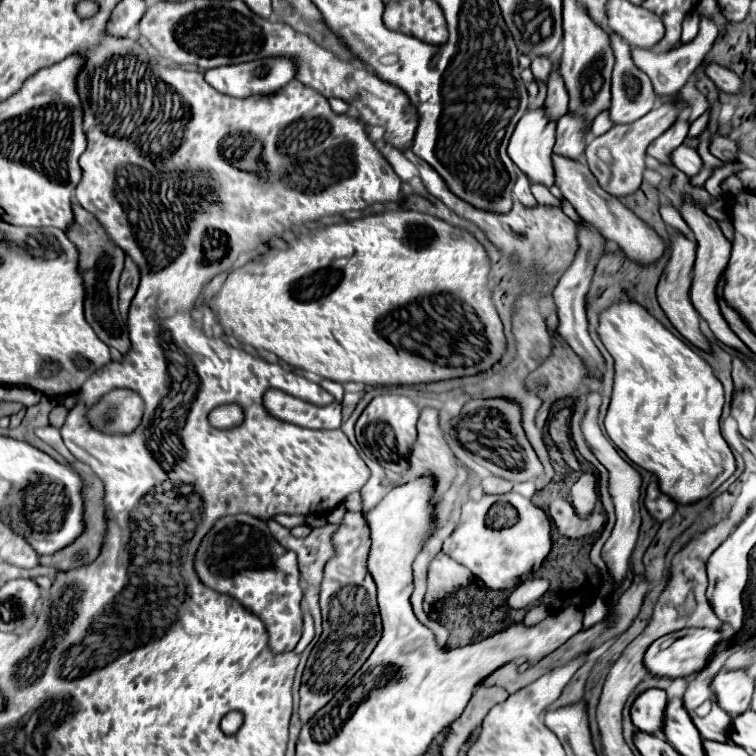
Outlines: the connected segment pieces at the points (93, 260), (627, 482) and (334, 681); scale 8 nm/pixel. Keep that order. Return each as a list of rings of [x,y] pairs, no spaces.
[[[74,202],[74,226],[68,230],[68,238],[80,252],[80,272],[82,278],[86,278],[86,320],[90,322],[98,338],[102,338],[110,348],[116,348],[120,354],[124,354],[132,348],[128,328],[118,312],[118,280],[124,268],[124,252],[108,240],[96,218],[88,214],[78,202]]]
[[[592,392],[592,396],[588,398],[588,410],[580,422],[580,430],[582,430],[582,436],[586,440],[586,444],[590,446],[592,454],[596,456],[596,460],[608,470],[608,490],[610,490],[610,496],[614,500],[614,506],[616,506],[616,526],[612,530],[612,536],[606,540],[604,548],[602,548],[602,560],[606,562],[608,566],[608,572],[614,576],[616,580],[616,588],[620,586],[626,570],[628,570],[628,560],[630,560],[630,554],[634,550],[634,544],[636,544],[636,538],[638,538],[638,528],[640,528],[640,486],[642,486],[642,476],[638,474],[638,470],[626,462],[618,450],[612,446],[612,442],[602,434],[596,418],[598,418],[598,404],[596,398],[600,398],[600,392]]]
[[[346,511],[342,526],[334,534],[336,554],[324,568],[320,592],[320,608],[324,632],[314,646],[300,688],[300,720],[306,724],[320,708],[324,708],[338,688],[362,668],[382,636],[382,622],[376,606],[376,586],[367,568],[370,551],[370,529],[361,512]]]

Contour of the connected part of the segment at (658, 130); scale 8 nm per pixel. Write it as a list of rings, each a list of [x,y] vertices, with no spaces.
[[[662,104],[660,108],[654,108],[654,110],[650,110],[646,116],[642,116],[640,120],[636,120],[636,122],[632,122],[632,124],[618,124],[618,126],[612,126],[606,134],[602,134],[602,136],[598,136],[598,138],[594,138],[588,146],[586,146],[586,162],[588,162],[588,168],[590,168],[590,172],[596,176],[596,180],[598,180],[598,184],[608,192],[608,194],[612,194],[612,196],[626,196],[626,194],[632,194],[632,192],[636,192],[638,190],[638,186],[640,186],[640,182],[642,182],[642,172],[644,172],[644,158],[646,158],[646,146],[654,140],[654,138],[658,138],[676,118],[678,118],[678,114],[680,114],[680,108],[684,108],[686,104],[682,104],[682,106],[672,106],[672,104]]]

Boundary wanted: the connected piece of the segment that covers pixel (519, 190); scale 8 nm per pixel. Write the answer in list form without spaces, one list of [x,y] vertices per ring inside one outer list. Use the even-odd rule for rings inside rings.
[[[518,172],[518,176],[516,176],[512,194],[514,194],[514,198],[520,200],[524,206],[534,206],[534,204],[536,204],[534,196],[532,196],[532,192],[530,192],[530,180],[526,180],[526,176],[522,176],[522,172]]]

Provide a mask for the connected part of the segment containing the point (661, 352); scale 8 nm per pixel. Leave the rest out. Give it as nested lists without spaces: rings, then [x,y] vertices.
[[[626,300],[608,306],[600,312],[598,336],[614,358],[614,392],[604,418],[606,432],[614,446],[622,450],[634,464],[656,474],[660,490],[680,504],[690,504],[712,494],[724,480],[728,480],[736,462],[730,446],[720,434],[720,414],[724,406],[724,392],[720,380],[706,360],[676,334],[672,334],[658,318],[654,318],[636,300]]]

